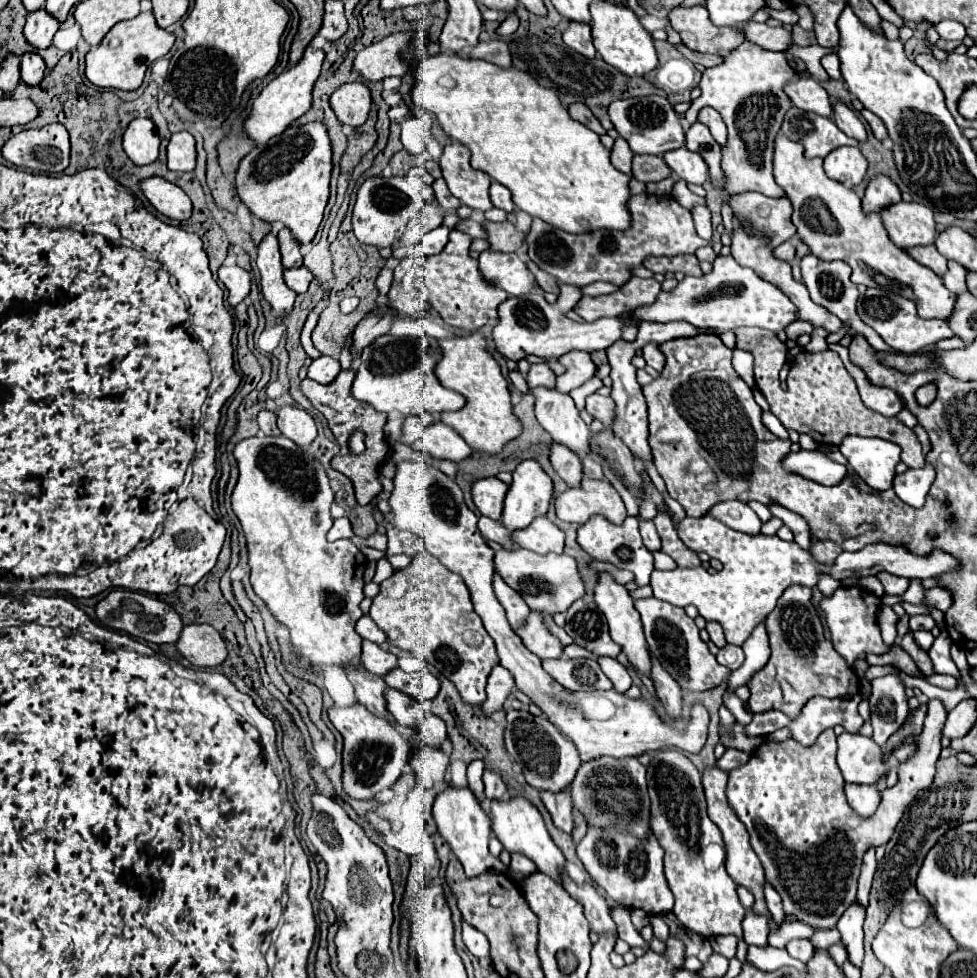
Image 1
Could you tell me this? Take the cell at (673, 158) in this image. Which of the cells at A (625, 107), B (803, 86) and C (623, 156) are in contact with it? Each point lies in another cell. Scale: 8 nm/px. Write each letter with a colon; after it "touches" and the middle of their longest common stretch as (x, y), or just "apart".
A: touches (672, 149)
B: apart
C: apart

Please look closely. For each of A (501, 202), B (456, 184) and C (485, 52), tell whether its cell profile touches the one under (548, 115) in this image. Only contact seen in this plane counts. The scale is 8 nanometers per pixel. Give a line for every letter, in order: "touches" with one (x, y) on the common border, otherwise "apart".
A: touches (508, 190)
B: touches (469, 159)
C: touches (487, 61)

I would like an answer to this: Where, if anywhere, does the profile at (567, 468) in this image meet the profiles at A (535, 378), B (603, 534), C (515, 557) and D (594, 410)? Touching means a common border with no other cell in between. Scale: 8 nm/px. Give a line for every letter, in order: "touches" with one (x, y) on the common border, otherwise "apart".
A: apart
B: apart
C: apart
D: apart

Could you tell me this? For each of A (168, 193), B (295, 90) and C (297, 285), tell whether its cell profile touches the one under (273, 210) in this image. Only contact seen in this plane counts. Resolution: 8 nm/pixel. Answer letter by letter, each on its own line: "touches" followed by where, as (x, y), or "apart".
A: apart
B: touches (276, 135)
C: apart

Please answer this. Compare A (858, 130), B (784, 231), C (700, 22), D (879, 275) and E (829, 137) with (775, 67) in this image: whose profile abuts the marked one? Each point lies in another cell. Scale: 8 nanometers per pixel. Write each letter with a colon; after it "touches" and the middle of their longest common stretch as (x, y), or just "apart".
A: apart
B: touches (750, 191)
C: touches (734, 48)
D: touches (772, 167)
E: touches (783, 118)

